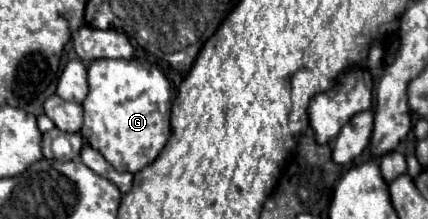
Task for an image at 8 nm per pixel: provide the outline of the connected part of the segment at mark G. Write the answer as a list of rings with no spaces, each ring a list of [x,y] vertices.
[[[140,58],[128,60],[94,60],[88,68],[88,86],[90,92],[84,106],[84,126],[80,130],[86,144],[98,150],[118,172],[138,172],[148,166],[164,148],[170,136],[170,82],[166,76],[152,64]]]

